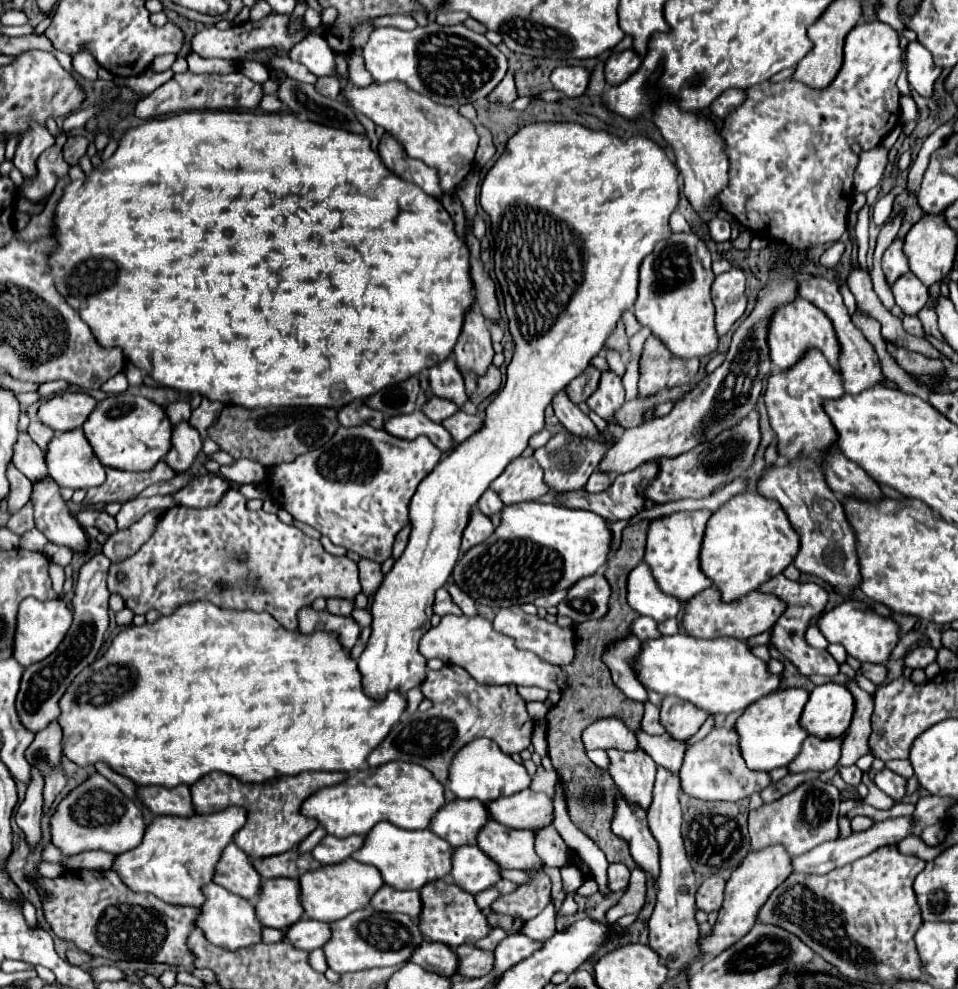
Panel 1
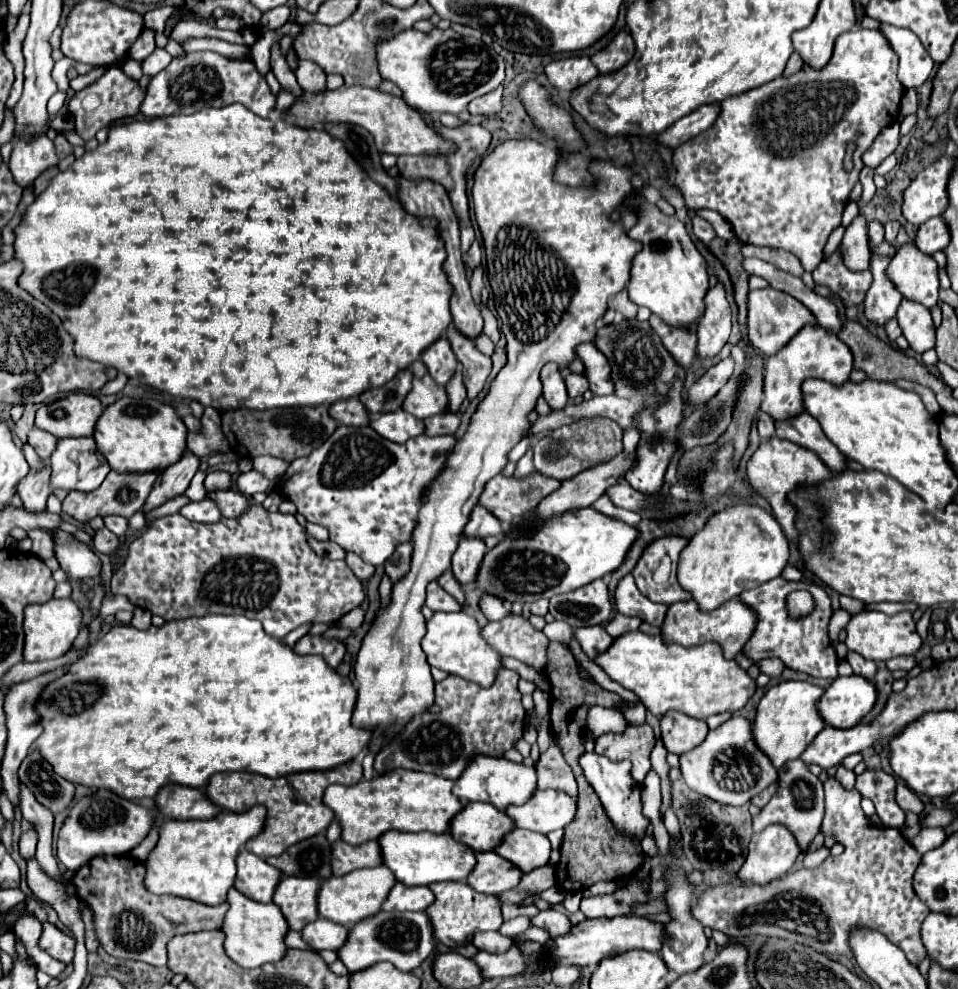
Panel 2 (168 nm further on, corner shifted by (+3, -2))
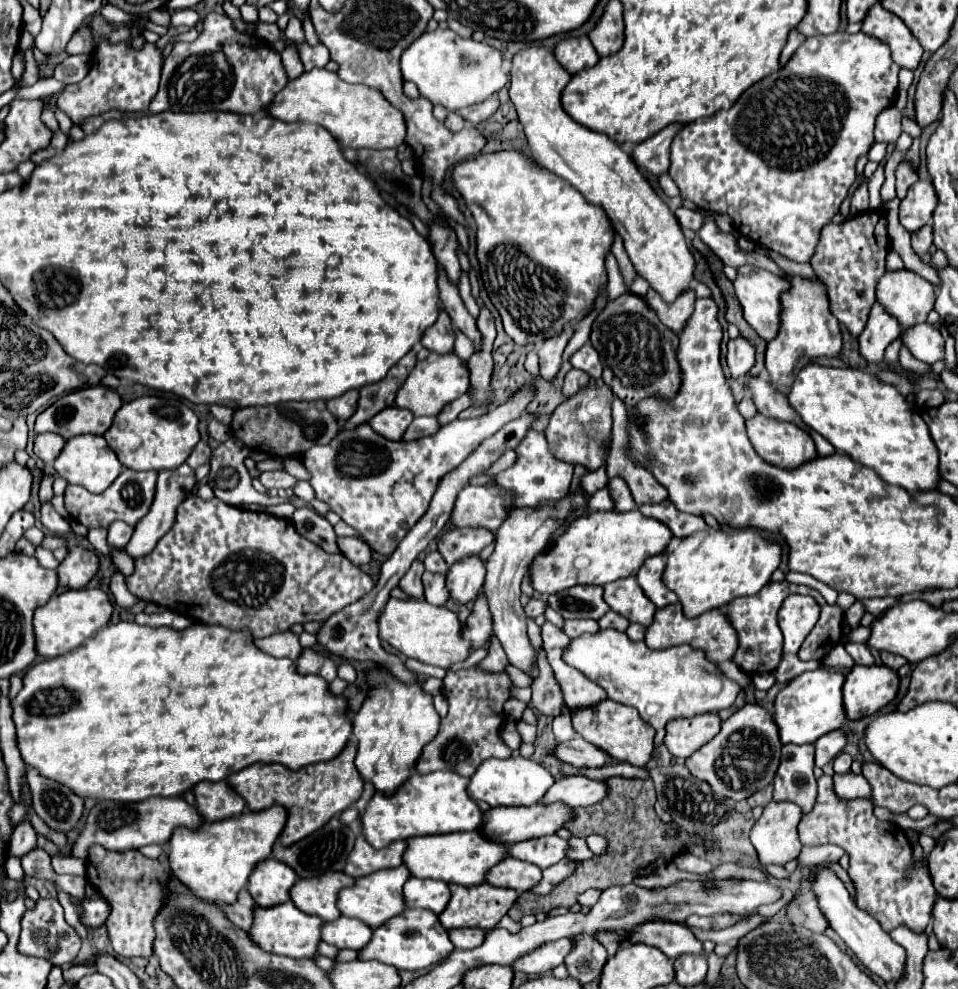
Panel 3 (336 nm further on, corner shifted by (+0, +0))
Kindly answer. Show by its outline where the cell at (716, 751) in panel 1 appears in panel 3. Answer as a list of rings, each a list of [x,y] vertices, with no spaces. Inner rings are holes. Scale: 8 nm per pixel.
[[[746,703],[726,721],[722,721],[720,733],[690,755],[684,763],[694,777],[706,781],[714,793],[730,797],[734,801],[748,799],[752,793],[772,783],[780,763],[780,739],[772,715],[756,703]]]

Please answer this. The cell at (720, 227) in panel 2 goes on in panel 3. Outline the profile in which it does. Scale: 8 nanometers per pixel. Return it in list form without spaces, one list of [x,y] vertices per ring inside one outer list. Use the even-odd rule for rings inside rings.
[[[670,125],[664,129],[664,133],[656,133],[656,137],[650,137],[648,141],[642,141],[634,147],[634,161],[642,171],[662,175],[668,173],[670,161],[668,161],[668,147],[672,143],[672,137],[682,129],[684,125]]]

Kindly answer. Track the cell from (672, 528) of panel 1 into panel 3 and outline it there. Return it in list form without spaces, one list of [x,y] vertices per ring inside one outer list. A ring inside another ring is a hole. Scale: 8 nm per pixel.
[[[652,557],[652,561],[646,561],[640,567],[640,573],[636,575],[646,597],[656,607],[666,607],[666,605],[678,601],[678,597],[670,589],[666,589],[664,581],[662,581],[662,573],[664,573],[664,557]]]

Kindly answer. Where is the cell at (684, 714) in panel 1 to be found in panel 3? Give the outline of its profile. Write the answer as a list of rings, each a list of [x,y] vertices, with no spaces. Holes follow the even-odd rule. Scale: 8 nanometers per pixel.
[[[704,713],[696,717],[678,717],[666,725],[664,745],[674,757],[686,759],[708,743],[720,731],[720,717],[716,713]]]

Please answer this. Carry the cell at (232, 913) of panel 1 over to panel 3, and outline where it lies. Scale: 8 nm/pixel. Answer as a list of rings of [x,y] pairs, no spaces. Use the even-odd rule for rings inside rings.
[[[292,901],[280,903],[276,907],[256,905],[254,907],[254,923],[252,923],[248,935],[252,937],[252,943],[260,945],[260,949],[264,949],[266,953],[300,959],[300,957],[312,957],[316,953],[316,945],[320,943],[320,925],[322,923],[324,921],[320,917],[312,917],[312,915],[298,911]]]

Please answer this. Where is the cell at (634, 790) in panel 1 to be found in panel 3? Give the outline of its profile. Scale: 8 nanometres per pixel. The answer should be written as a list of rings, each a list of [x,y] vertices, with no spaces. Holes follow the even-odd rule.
[[[606,699],[598,707],[572,709],[572,723],[574,723],[574,729],[580,737],[584,737],[592,745],[600,747],[614,759],[626,761],[634,767],[648,765],[650,753],[652,753],[652,743],[654,743],[654,729],[652,729],[652,725],[644,723],[644,719],[636,713],[636,709]]]

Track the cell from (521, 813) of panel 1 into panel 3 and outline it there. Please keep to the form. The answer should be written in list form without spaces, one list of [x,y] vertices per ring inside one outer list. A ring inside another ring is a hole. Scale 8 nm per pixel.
[[[564,777],[548,789],[542,805],[564,803],[568,807],[586,807],[602,801],[606,797],[608,787],[602,781],[590,781],[586,777]]]

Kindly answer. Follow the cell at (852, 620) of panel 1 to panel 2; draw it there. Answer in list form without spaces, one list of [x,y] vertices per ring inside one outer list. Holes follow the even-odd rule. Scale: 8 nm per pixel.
[[[861,611],[851,617],[845,631],[847,631],[845,639],[847,649],[871,661],[887,661],[899,655],[915,655],[923,643],[923,639],[917,633],[917,625],[913,621],[911,611],[901,611],[895,615],[885,615],[881,611]]]

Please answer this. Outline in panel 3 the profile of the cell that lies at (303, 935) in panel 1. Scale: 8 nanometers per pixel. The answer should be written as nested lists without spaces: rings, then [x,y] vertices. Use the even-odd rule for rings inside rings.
[[[338,917],[336,921],[326,921],[324,929],[320,933],[324,943],[330,943],[338,949],[362,949],[370,941],[372,929],[364,925],[358,919],[348,919],[348,917]]]

